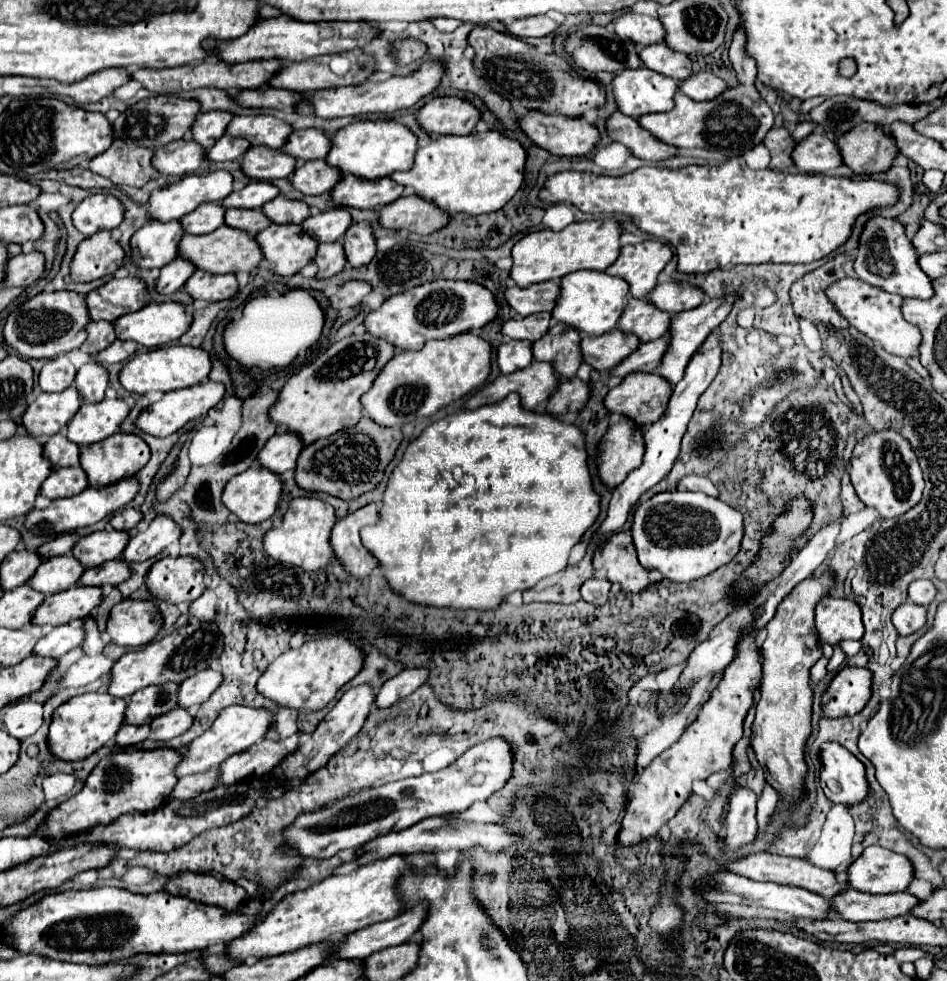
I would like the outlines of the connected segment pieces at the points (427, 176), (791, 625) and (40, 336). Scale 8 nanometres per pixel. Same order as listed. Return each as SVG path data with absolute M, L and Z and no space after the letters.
M500 131L470 133L464 137L444 135L420 147L416 163L406 173L390 175L396 183L412 187L420 197L436 203L450 213L484 215L500 211L522 187L528 153L520 141Z
M824 569L820 575L812 575L798 583L790 595L778 605L776 615L766 625L768 637L762 643L762 685L760 701L756 703L756 719L752 723L752 749L758 763L766 769L766 781L782 797L800 797L806 763L804 763L804 745L812 733L810 715L812 715L812 689L810 689L810 669L822 657L818 647L816 627L812 623L816 603L830 595L834 587L834 577L830 569Z
M50 291L40 293L34 299L22 303L6 317L4 325L4 339L8 345L12 345L22 357L26 359L54 359L62 353L68 353L72 349L78 349L88 333L86 325L90 323L88 307L84 295L76 291Z

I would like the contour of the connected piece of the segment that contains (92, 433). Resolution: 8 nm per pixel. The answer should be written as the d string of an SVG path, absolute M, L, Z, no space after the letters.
M102 399L100 403L84 403L68 423L68 439L76 445L92 445L114 431L128 417L130 407L124 399Z

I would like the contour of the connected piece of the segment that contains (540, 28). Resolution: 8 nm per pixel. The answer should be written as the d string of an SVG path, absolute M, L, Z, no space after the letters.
M548 15L532 17L532 19L518 19L512 25L508 25L508 31L516 37L546 37L558 29L558 23L550 19Z

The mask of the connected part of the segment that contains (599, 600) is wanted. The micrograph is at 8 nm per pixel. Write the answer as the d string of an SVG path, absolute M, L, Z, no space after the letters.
M592 577L588 579L582 587L580 587L580 593L582 593L582 599L592 603L592 605L604 605L608 601L608 593L610 593L610 583L606 579L598 579L598 577Z

